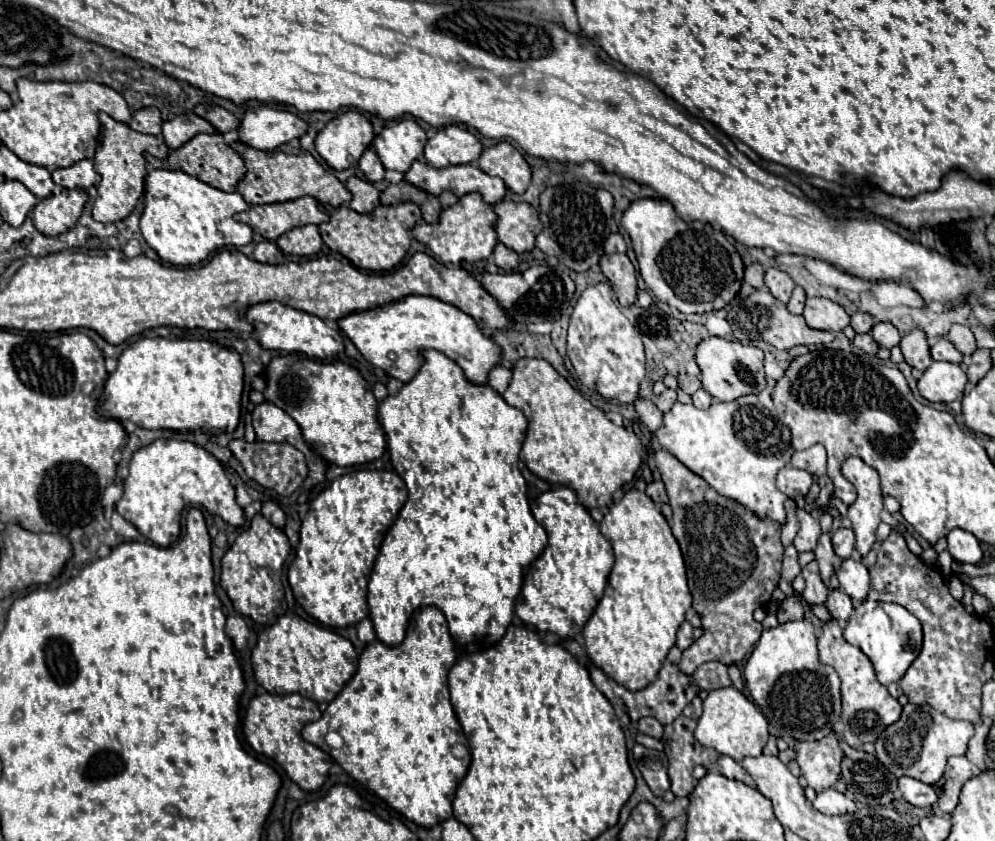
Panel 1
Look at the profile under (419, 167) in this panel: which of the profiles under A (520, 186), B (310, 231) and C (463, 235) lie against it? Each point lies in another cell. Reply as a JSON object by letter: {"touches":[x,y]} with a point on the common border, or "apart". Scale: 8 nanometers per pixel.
{"A":{"touches":[492,175]},"B":"apart","C":{"touches":[478,194]}}

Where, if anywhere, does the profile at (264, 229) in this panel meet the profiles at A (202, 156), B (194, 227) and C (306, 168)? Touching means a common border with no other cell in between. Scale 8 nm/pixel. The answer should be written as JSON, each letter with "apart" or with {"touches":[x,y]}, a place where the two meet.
{"A":"apart","B":{"touches":[242,221]},"C":{"touches":[289,200]}}

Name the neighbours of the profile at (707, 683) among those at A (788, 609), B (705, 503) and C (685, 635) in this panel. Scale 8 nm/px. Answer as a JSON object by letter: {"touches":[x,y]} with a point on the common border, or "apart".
{"A":"apart","B":{"touches":[709,661]},"C":"apart"}

